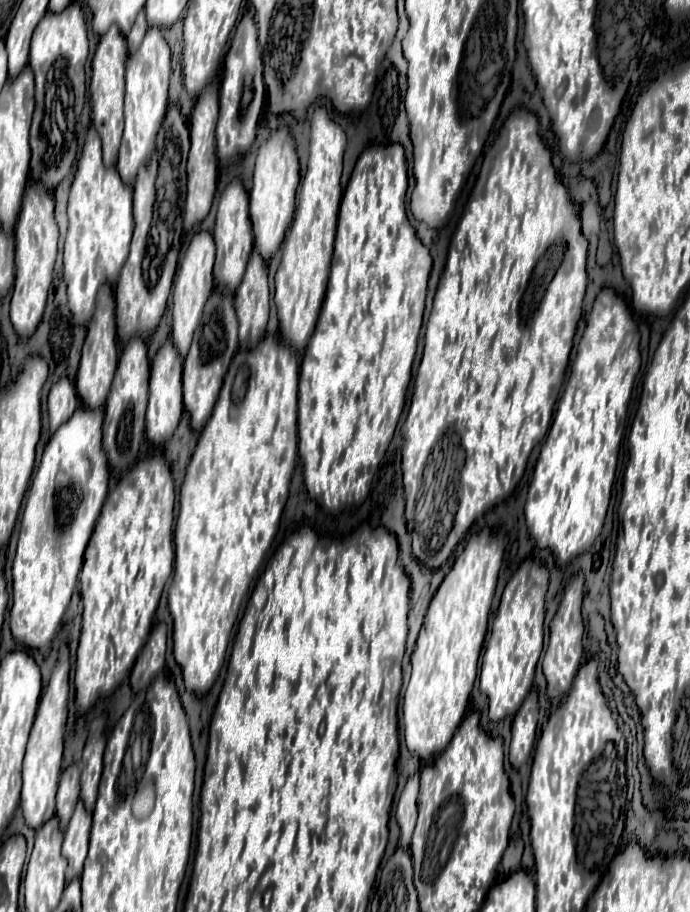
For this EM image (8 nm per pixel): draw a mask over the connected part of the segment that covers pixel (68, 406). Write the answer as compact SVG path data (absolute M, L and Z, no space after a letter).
M61 378L57 384L53 384L49 398L47 398L47 408L49 408L49 424L51 432L57 432L57 428L71 418L71 414L77 408L77 390L75 384L67 378Z

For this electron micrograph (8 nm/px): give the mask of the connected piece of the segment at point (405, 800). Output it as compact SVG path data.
M419 776L409 778L397 806L397 822L401 826L401 848L409 850L411 836L417 822L417 792L419 792Z

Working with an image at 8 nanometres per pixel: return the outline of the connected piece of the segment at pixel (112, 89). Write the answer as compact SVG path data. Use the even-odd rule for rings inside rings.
M111 26L109 32L99 40L93 56L93 76L91 76L91 120L95 130L103 140L103 162L109 168L115 168L117 154L123 134L123 94L125 94L125 62L127 62L127 42L125 36Z

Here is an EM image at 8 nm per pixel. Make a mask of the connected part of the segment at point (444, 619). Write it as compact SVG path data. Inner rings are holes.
M485 530L471 536L427 610L417 638L417 648L411 658L413 674L403 702L405 742L421 760L431 760L447 748L467 712L469 694L477 678L481 646L487 634L489 610L503 562L503 550L505 538L491 536Z

